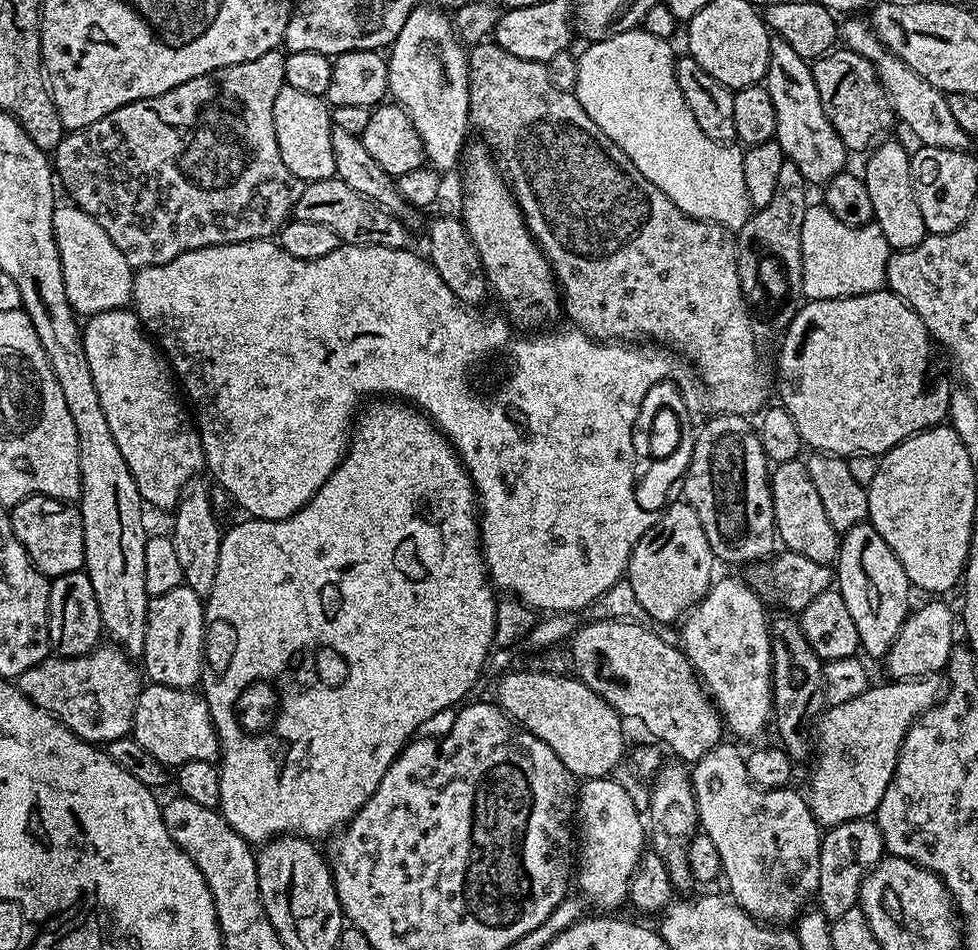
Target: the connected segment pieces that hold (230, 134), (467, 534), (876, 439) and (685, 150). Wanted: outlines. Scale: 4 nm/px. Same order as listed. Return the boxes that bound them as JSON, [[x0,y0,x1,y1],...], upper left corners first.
[[54,50,305,270],[202,398,498,846],[779,290,952,458],[574,30,753,234]]

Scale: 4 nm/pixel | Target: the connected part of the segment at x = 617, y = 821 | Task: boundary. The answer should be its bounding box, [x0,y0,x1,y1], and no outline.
[574,778,646,910]

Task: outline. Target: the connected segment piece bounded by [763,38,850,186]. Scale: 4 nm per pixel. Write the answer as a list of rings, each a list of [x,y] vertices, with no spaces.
[[[770,39],[768,73],[763,83],[770,94],[770,102],[774,102],[774,139],[784,151],[786,159],[802,170],[809,185],[823,186],[830,178],[845,171],[847,164],[844,163],[850,157],[849,149],[844,147],[842,138],[822,110],[822,98],[818,98],[818,86],[814,86],[811,63],[795,52],[790,42]]]

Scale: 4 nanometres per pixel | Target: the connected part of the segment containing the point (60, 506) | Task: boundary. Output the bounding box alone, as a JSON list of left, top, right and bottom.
[11,496,84,577]

